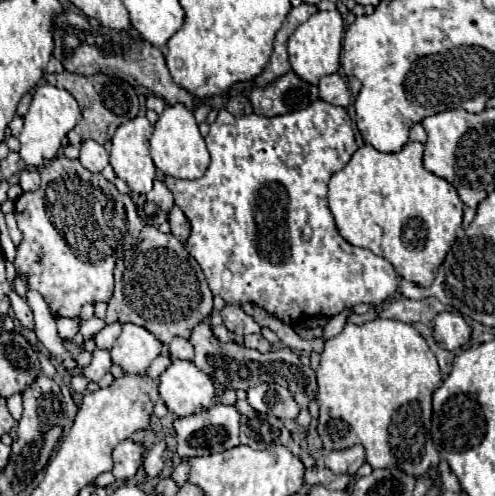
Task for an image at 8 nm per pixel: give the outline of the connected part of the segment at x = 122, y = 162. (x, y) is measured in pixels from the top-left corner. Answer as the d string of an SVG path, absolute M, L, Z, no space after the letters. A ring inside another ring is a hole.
M136 116L120 124L112 136L110 164L122 180L130 186L132 194L148 194L154 182L154 162L150 158L152 124L146 116Z

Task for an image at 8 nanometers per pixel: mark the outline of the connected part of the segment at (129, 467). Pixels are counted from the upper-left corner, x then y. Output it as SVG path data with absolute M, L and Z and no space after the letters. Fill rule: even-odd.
M124 440L114 448L114 468L112 474L116 480L128 480L136 474L136 470L142 466L146 448L138 442Z

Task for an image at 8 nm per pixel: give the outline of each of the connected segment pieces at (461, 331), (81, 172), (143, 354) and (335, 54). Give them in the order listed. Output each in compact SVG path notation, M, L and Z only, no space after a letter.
M440 312L434 318L434 338L440 348L456 350L470 340L470 326L458 312Z
M62 152L40 170L40 176L42 182L38 190L24 192L14 202L16 222L22 232L22 242L16 246L14 266L16 272L26 278L28 290L42 294L52 316L76 318L84 304L110 300L114 288L114 264L124 254L124 250L138 242L138 234L142 232L144 222L140 220L138 210L128 194L120 194L118 188L102 174L86 170L78 160L68 160Z
M122 324L122 334L118 336L114 348L110 350L112 354L112 364L118 364L122 368L122 372L126 374L144 374L146 368L150 366L150 362L162 352L162 344L142 326L136 324Z
M338 10L334 12L314 12L304 24L296 28L296 32L288 40L288 56L290 66L296 76L310 84L318 84L318 80L326 74L334 74L340 68L340 52L342 52L342 34L344 22Z

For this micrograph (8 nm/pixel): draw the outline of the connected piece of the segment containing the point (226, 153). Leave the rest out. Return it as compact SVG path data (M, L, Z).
M316 100L304 110L296 110L296 112L290 112L290 114L284 114L284 116L274 116L274 118L266 118L266 116L258 116L258 114L236 118L228 110L222 108L218 112L216 122L210 126L210 132L206 136L206 146L208 146L208 152L212 156L212 162L210 162L206 174L202 178L198 178L198 180L180 180L180 178L166 176L166 186L174 194L176 204L182 208L182 212L190 220L192 232L190 232L188 254L194 256L196 262L202 266L214 296L220 296L228 306L242 306L242 304L252 302L252 304L264 308L266 312L270 312L272 316L276 316L278 320L282 320L284 324L296 324L300 316L326 316L326 318L332 318L332 316L340 314L344 308L350 308L354 304L378 306L378 304L390 300L396 294L396 290L398 290L398 274L392 268L392 264L388 260L384 260L382 256L376 256L370 250L356 248L356 246L348 244L340 236L340 232L338 232L338 228L334 224L334 218L330 214L328 202L326 202L328 180L332 178L334 172L342 170L348 164L350 156L358 148L356 138L354 138L354 130L352 130L352 120L350 120L350 116L348 116L348 112L344 108L338 108L334 104L326 104L324 100Z

